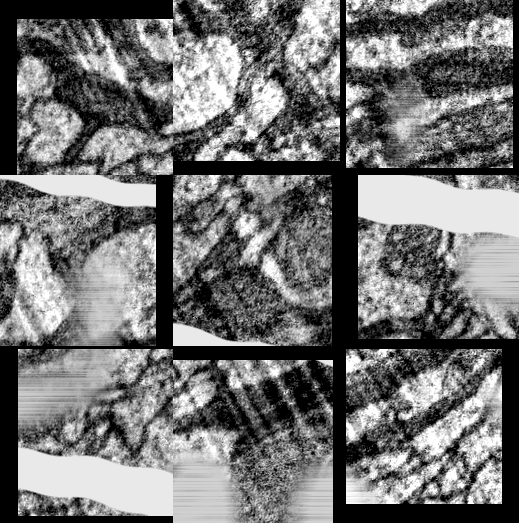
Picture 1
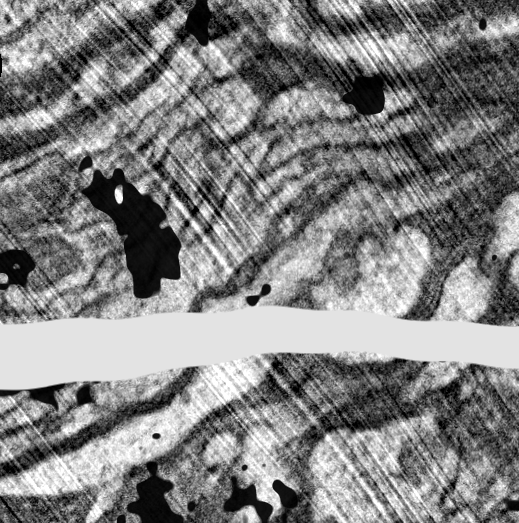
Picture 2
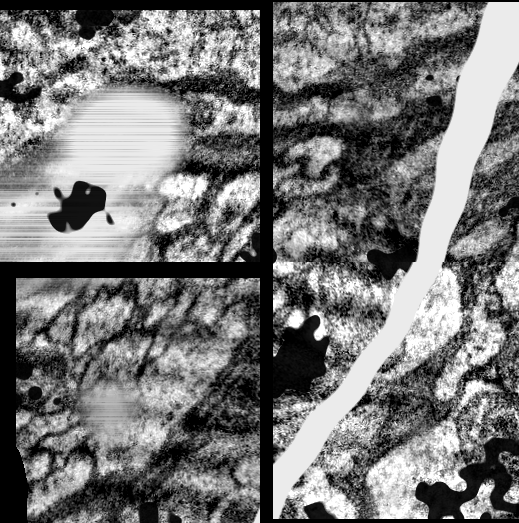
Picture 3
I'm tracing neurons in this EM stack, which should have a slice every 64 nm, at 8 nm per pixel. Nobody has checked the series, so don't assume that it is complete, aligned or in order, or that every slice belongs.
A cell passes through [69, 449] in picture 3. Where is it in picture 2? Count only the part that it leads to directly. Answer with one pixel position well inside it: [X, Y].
[64, 398]

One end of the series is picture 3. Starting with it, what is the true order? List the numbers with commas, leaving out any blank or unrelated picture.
3, 1, 2

